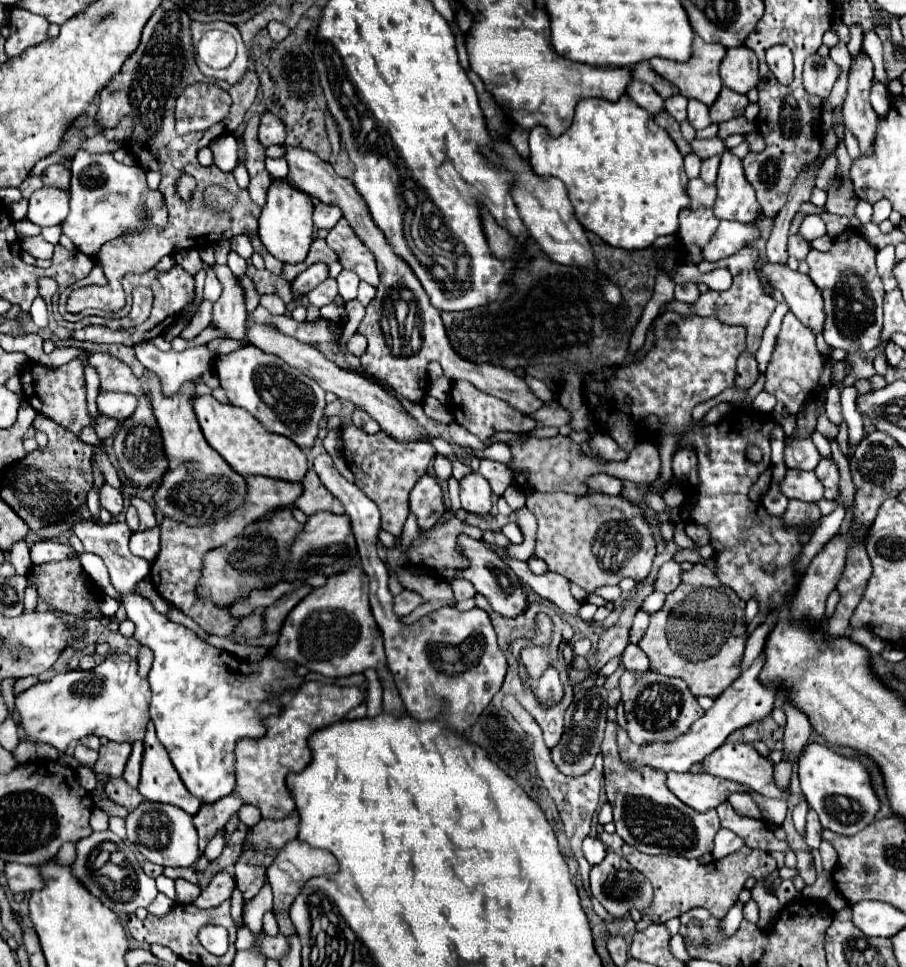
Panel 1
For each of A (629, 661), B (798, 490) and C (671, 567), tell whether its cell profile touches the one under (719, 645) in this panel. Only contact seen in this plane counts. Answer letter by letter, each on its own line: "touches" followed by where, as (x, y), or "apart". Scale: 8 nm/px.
A: touches (645, 655)
B: apart
C: touches (678, 585)

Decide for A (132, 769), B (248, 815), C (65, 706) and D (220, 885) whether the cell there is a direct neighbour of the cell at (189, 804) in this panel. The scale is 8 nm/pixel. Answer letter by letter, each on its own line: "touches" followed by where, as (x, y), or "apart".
A: touches (141, 763)
B: apart
C: touches (145, 730)
D: apart

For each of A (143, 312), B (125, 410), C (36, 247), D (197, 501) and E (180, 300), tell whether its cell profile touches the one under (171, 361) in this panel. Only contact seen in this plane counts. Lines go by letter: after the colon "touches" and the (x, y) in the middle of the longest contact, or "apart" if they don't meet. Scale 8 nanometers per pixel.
A: apart
B: apart
C: apart
D: touches (161, 384)
E: touches (141, 342)

